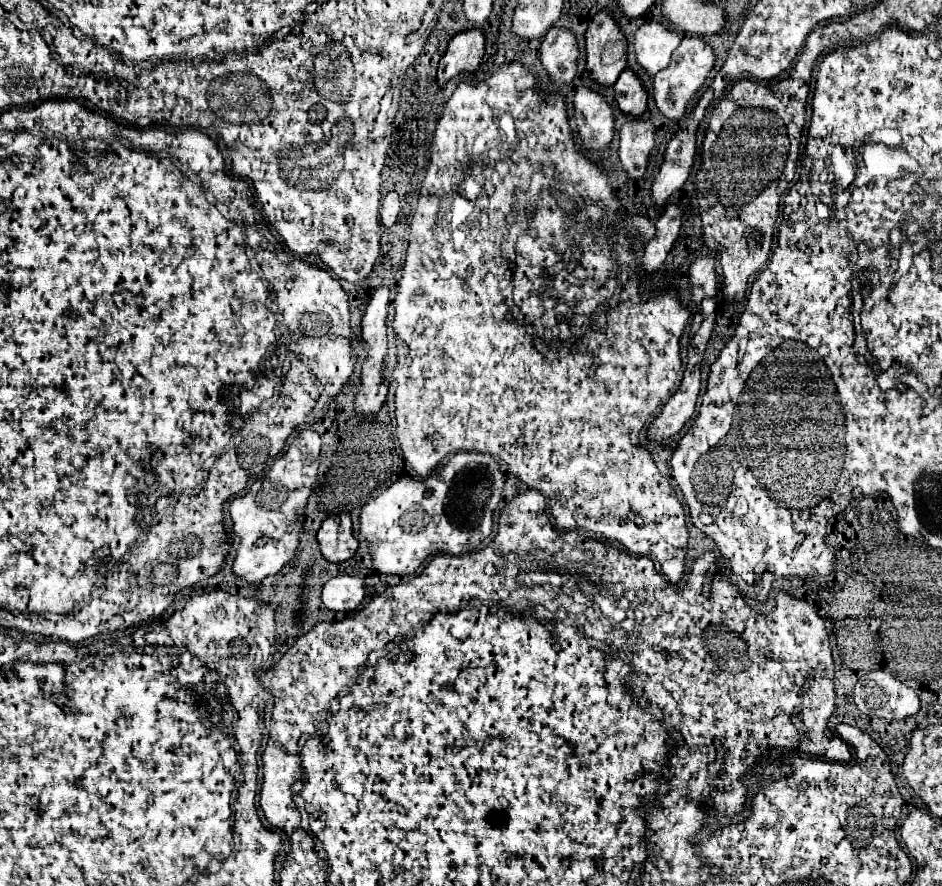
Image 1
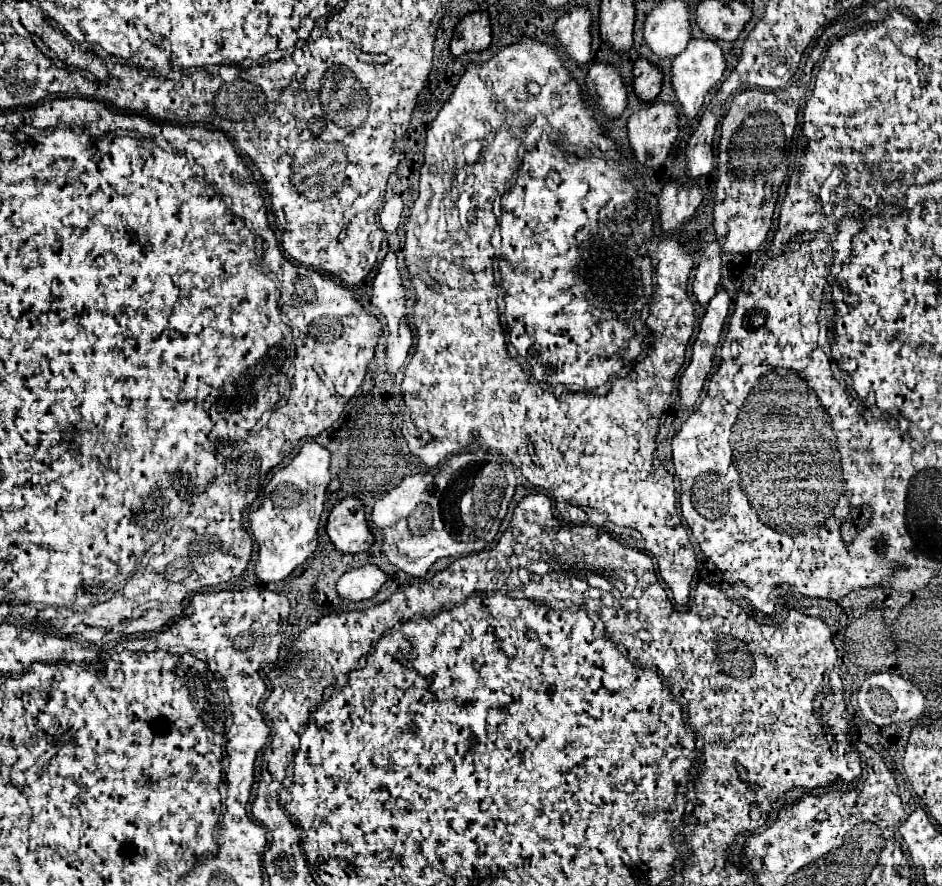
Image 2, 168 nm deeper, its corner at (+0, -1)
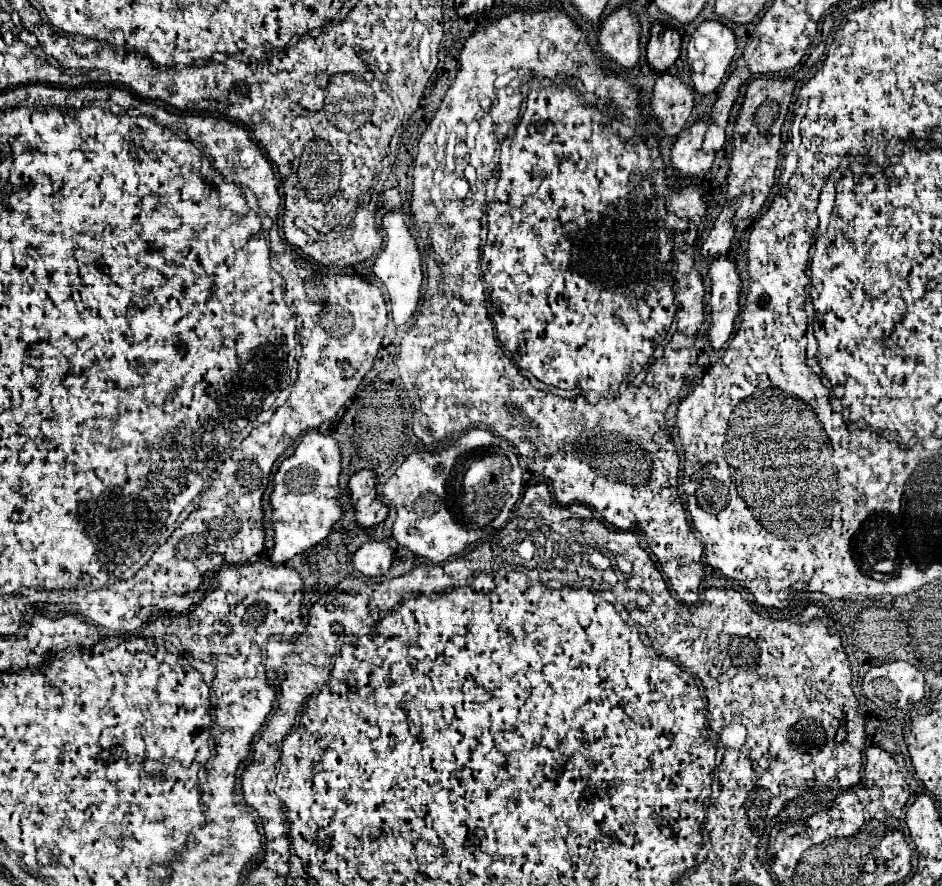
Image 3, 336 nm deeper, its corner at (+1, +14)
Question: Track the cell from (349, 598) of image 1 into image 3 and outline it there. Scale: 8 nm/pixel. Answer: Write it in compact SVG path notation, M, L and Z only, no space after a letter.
M383 542L363 544L353 554L353 566L367 578L381 578L391 566L391 548Z

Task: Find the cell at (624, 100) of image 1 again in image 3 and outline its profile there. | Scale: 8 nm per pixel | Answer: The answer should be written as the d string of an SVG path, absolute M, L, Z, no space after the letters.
M653 24L647 42L647 64L655 74L665 72L679 58L681 36L675 30L667 30L661 24Z

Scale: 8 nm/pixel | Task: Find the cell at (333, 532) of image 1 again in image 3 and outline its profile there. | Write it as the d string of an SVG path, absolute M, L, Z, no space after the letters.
M361 470L349 478L349 500L355 510L355 522L361 528L371 528L387 516L387 506L377 500L373 470Z

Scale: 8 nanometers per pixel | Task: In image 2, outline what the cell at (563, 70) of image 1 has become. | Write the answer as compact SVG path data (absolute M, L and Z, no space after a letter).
M574 5L570 11L558 17L554 31L560 45L564 45L564 53L568 59L584 65L590 61L590 27L592 27L592 11L580 5Z

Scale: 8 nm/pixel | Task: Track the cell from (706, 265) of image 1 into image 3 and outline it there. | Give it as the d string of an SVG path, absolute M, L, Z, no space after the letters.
M725 204L719 220L715 222L709 238L705 240L705 244L701 246L701 256L703 258L717 258L721 254L727 254L729 244L733 240L733 208L731 204Z

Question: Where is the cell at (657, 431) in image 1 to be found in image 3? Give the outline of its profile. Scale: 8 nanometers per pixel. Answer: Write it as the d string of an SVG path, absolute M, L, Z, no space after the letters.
M719 256L709 266L711 278L711 324L705 336L709 348L719 350L733 332L733 322L739 310L739 292L741 282L737 276L737 268L733 258Z

